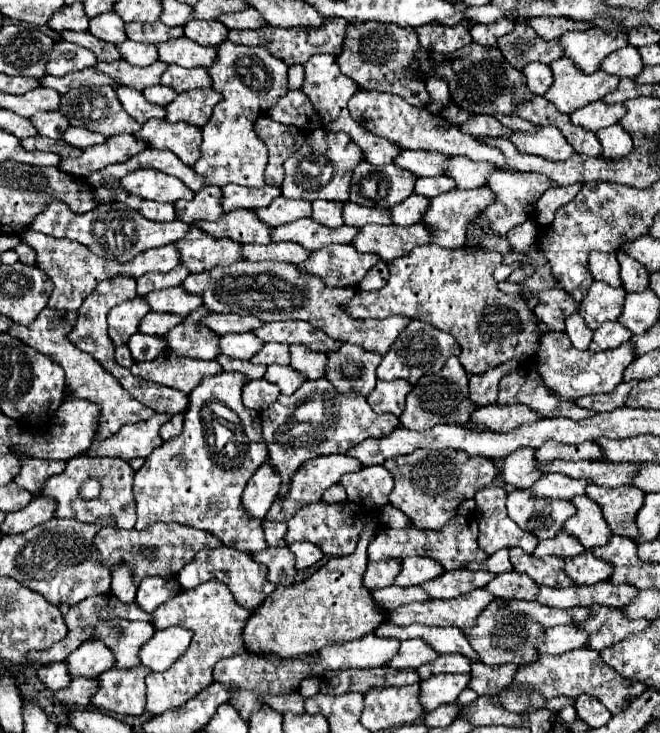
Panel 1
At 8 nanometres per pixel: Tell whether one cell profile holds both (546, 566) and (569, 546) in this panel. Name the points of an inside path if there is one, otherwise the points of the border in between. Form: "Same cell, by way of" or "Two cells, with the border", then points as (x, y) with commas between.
Two cells, with the border (533, 554), (535, 555), (535, 557), (540, 558), (546, 556), (557, 556), (562, 557), (564, 560)

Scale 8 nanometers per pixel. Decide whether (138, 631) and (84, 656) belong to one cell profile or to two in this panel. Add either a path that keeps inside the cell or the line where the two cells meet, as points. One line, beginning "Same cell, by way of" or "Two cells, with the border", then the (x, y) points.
Two cells, with the border (93, 639), (99, 640), (102, 644), (104, 644), (104, 646), (108, 647), (108, 650), (112, 651), (112, 656), (115, 656), (116, 659), (116, 667)

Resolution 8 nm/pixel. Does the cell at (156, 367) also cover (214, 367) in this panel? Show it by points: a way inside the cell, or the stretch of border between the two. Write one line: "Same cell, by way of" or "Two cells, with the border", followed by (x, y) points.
Same cell, by way of (184, 370)

